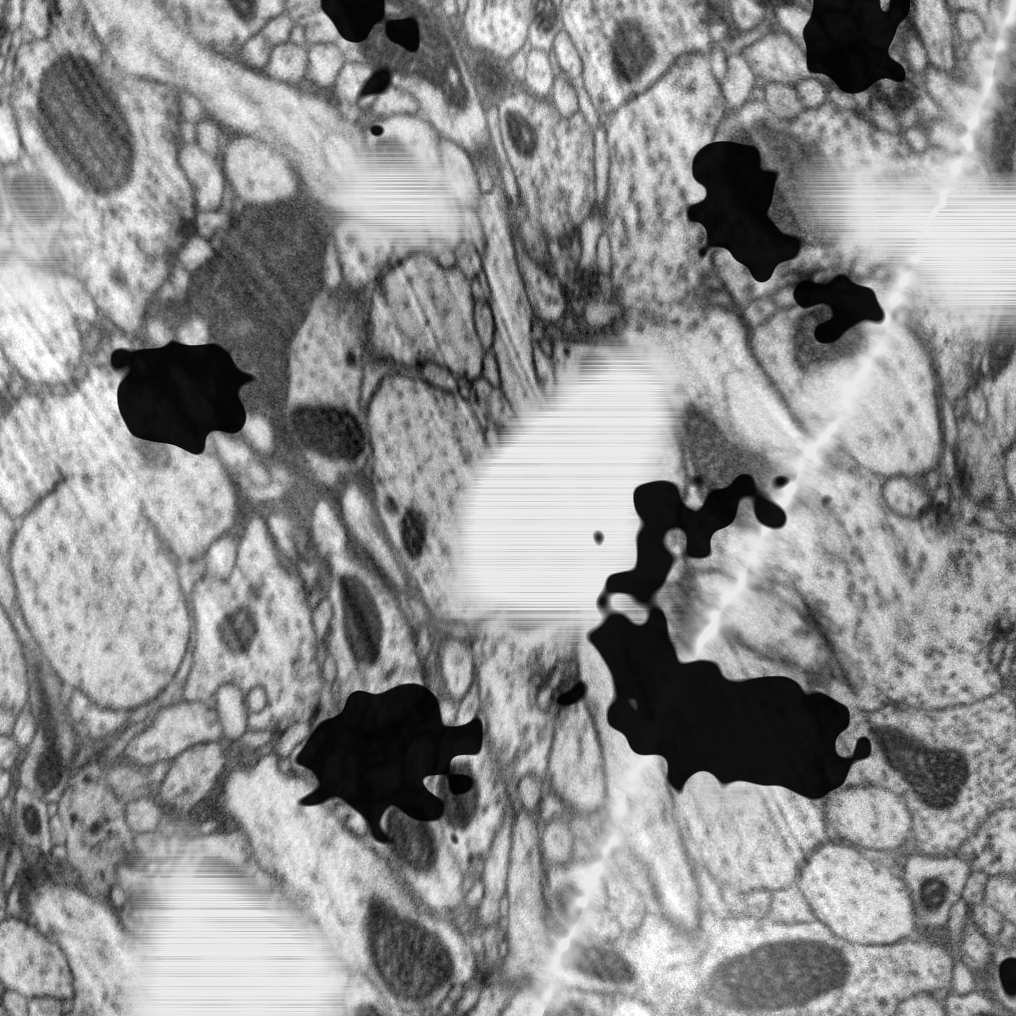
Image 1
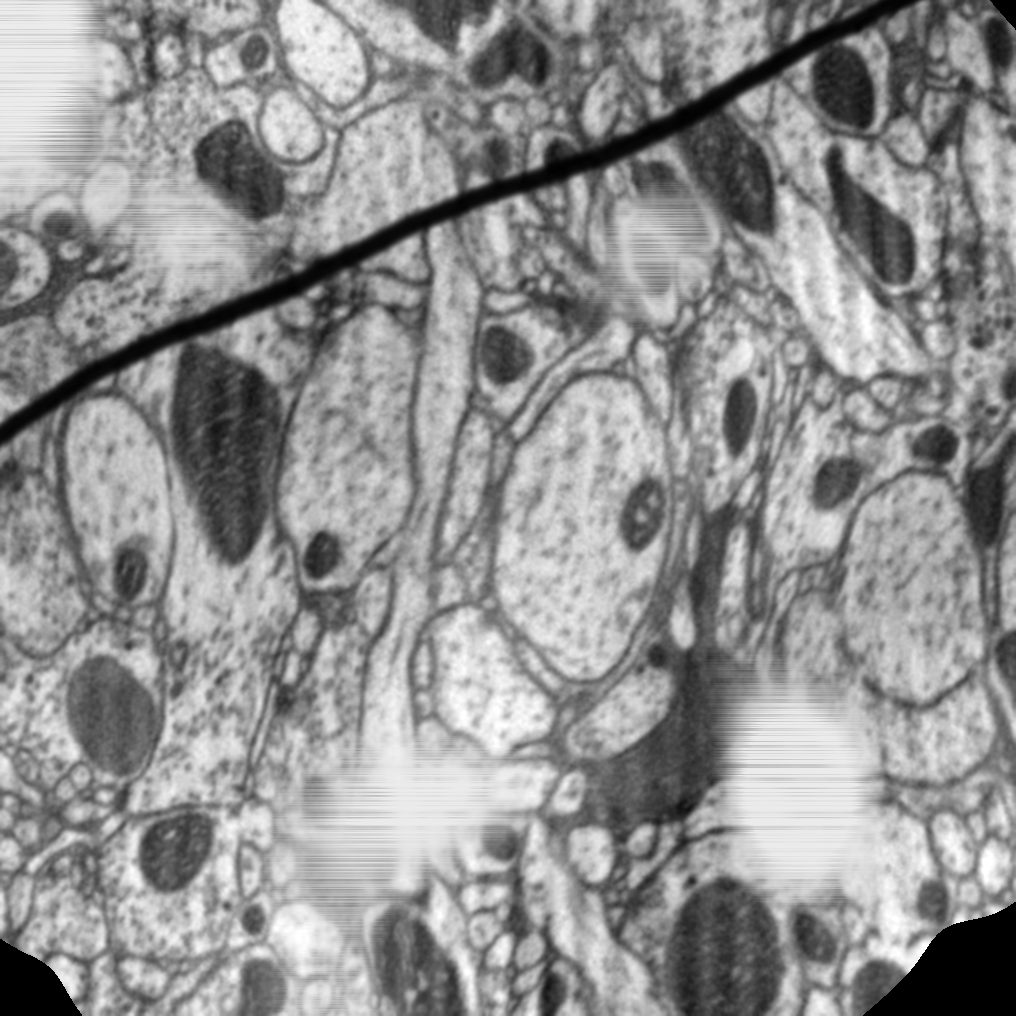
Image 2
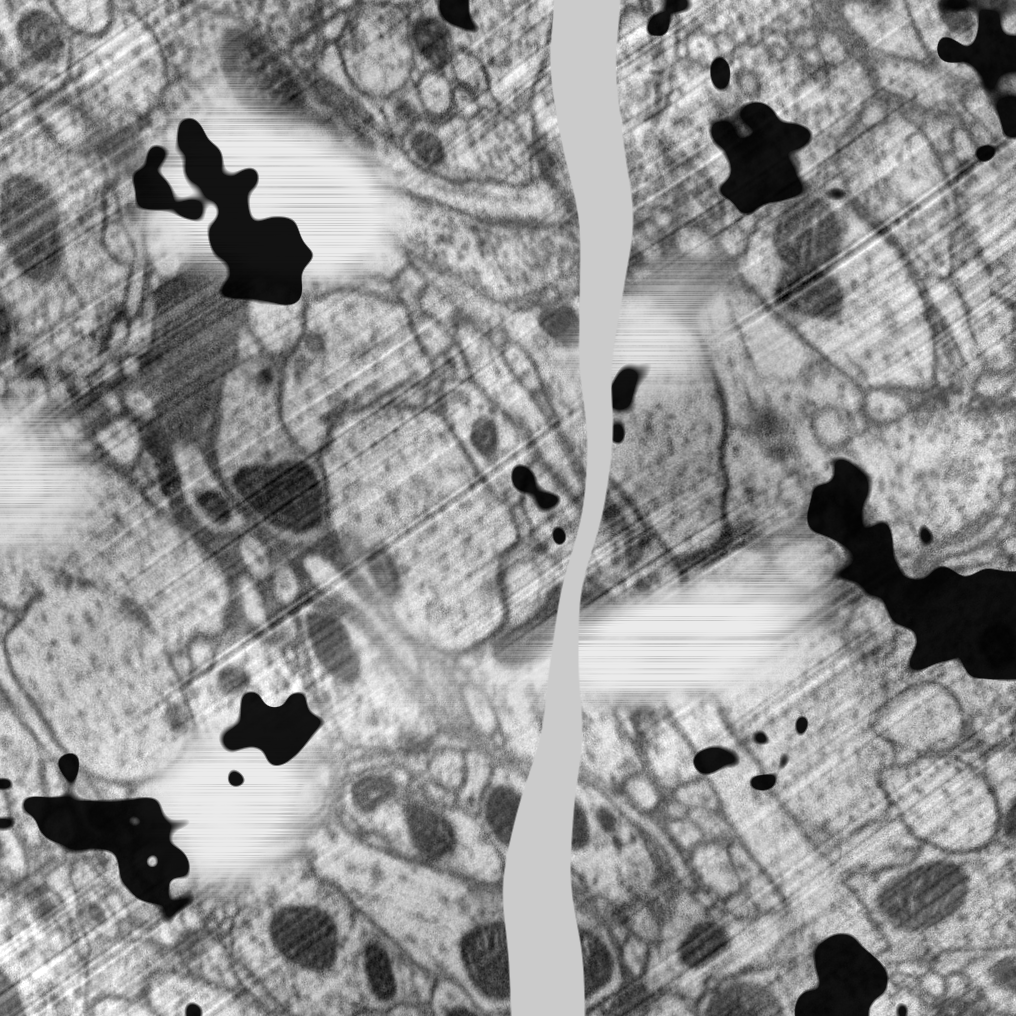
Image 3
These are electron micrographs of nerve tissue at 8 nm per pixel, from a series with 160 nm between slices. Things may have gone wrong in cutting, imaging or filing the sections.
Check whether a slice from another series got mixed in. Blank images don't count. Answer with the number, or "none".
none

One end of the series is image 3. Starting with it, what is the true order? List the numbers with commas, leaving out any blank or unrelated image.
3, 1, 2

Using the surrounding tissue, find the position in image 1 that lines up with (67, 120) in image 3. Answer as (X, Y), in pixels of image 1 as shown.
(142, 20)

